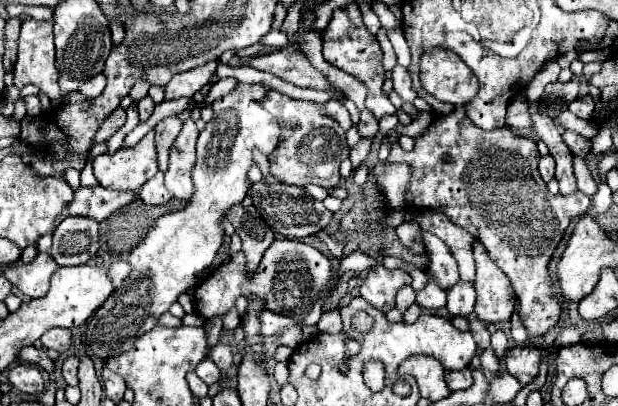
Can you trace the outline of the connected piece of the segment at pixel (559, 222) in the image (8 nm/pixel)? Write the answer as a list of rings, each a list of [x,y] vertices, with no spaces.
[[[455,109],[449,115],[439,115],[423,135],[415,139],[415,147],[407,153],[399,143],[393,143],[387,163],[407,163],[411,167],[411,181],[407,185],[407,209],[421,211],[433,209],[443,211],[449,221],[467,229],[483,247],[495,265],[511,279],[515,295],[517,295],[517,313],[521,317],[523,327],[529,337],[541,337],[551,327],[557,325],[561,317],[561,303],[557,293],[553,291],[551,277],[547,273],[547,265],[555,251],[555,239],[561,239],[565,229],[569,227],[573,217],[581,216],[589,211],[589,197],[581,191],[575,195],[551,195],[545,181],[537,169],[537,145],[531,139],[515,135],[509,127],[499,127],[495,131],[483,131],[477,125],[471,125],[471,119],[463,109]]]

